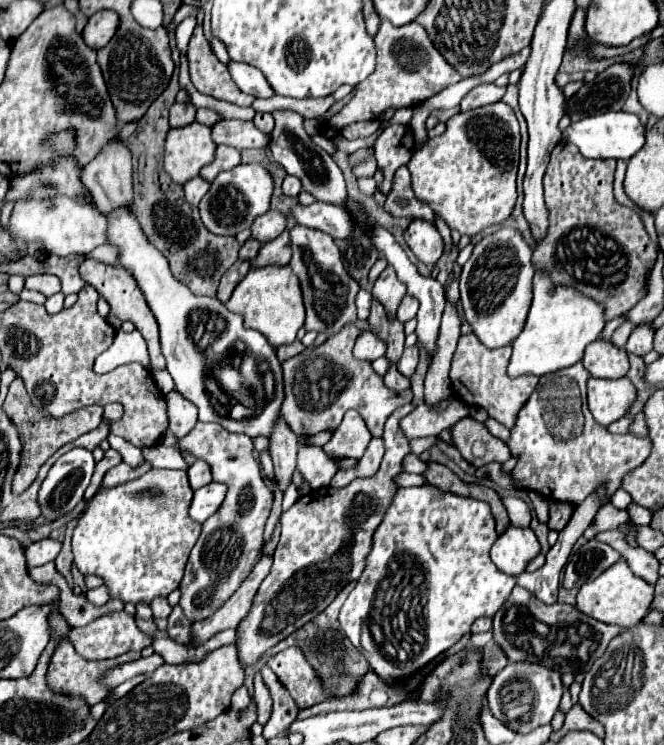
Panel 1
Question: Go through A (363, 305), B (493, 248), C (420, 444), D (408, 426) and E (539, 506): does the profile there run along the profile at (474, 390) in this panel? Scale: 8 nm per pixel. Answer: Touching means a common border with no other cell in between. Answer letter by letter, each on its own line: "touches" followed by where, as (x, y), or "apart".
A: apart
B: touches (485, 344)
C: apart
D: touches (462, 401)
E: apart

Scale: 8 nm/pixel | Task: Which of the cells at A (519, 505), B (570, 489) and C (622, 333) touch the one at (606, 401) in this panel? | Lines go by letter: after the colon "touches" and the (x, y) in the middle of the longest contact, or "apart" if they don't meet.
A: apart
B: touches (592, 413)
C: apart

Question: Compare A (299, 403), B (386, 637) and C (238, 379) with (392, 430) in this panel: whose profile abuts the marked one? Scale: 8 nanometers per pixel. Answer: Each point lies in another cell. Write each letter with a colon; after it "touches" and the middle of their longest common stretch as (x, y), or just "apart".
A: touches (390, 415)
B: touches (374, 533)
C: apart

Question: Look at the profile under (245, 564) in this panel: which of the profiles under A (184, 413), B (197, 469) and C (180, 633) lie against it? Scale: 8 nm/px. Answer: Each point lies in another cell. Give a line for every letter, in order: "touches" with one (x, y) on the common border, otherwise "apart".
A: touches (189, 432)
B: touches (208, 464)
C: touches (184, 613)

